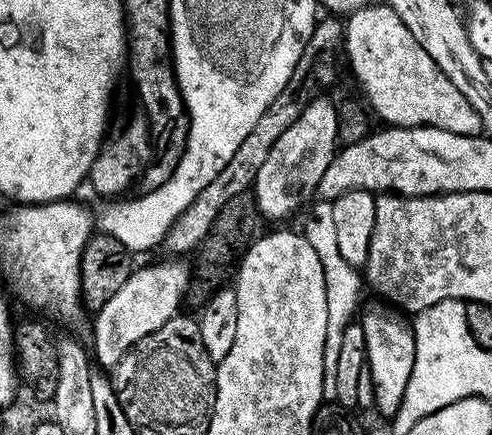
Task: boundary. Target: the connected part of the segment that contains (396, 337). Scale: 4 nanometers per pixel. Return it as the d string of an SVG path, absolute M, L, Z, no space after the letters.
M374 301L361 315L361 324L367 338L366 366L372 377L373 396L379 411L387 417L394 417L399 411L409 385L409 377L415 364L415 333L398 319L396 308L383 301Z

